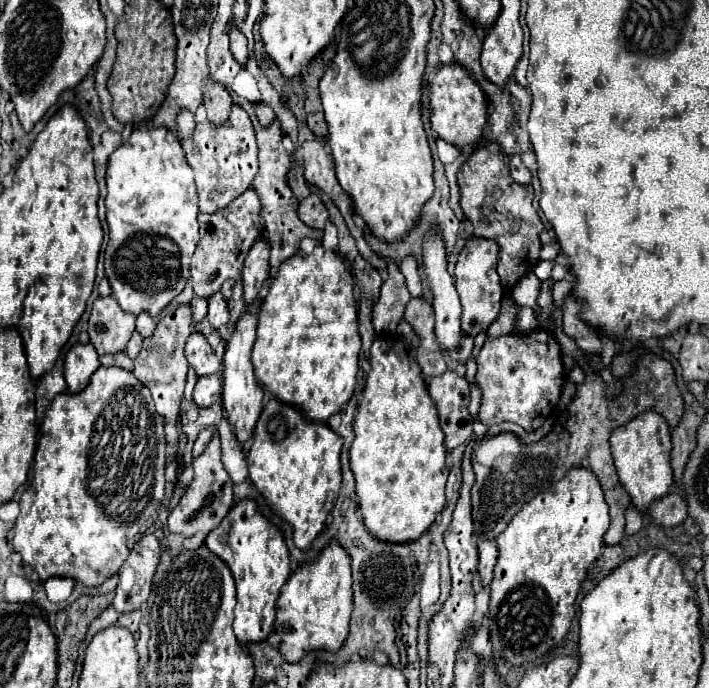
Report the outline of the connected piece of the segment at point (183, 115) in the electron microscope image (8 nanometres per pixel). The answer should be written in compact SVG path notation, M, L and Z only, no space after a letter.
M180 112L180 120L178 120L178 124L180 124L180 132L178 132L178 136L184 140L184 136L188 136L188 132L192 132L192 128L194 128L194 116L190 114L190 112Z

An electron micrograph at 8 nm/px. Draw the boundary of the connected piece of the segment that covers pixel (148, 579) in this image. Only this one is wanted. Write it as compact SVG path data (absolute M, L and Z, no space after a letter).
M154 534L142 536L140 542L132 548L128 560L118 572L118 586L114 598L114 608L118 612L132 612L146 604L160 554L162 550Z

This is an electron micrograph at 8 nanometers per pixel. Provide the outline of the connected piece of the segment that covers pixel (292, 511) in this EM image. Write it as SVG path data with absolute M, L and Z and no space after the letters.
M272 398L256 424L248 450L250 482L266 498L272 512L294 530L294 544L302 552L322 532L326 516L332 512L342 482L340 472L342 438L326 424L308 422L296 408Z

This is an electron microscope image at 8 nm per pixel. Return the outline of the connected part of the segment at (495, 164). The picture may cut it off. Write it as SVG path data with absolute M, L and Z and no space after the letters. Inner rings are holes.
M484 144L480 146L462 166L458 174L458 184L462 192L460 206L464 210L464 216L472 224L472 232L476 238L488 238L494 240L500 248L500 260L498 260L498 274L504 290L510 290L522 276L532 272L538 264L538 252L542 248L540 244L540 232L542 222L538 212L532 206L534 190L532 186L520 186L512 180L508 170L508 158L500 152L498 144ZM500 190L502 194L498 198L492 198L492 192Z

